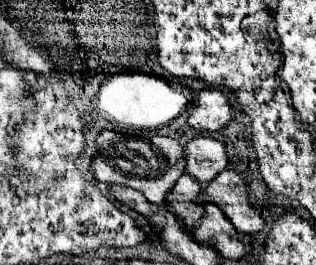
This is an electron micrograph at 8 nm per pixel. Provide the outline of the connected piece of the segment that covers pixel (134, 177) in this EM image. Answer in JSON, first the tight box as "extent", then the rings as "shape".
{"extent":[90,131,184,205],"shape":[[[102,131],[96,137],[96,157],[90,161],[94,179],[132,187],[154,205],[162,205],[166,193],[184,175],[184,145],[172,137],[136,137],[118,131]]]}

